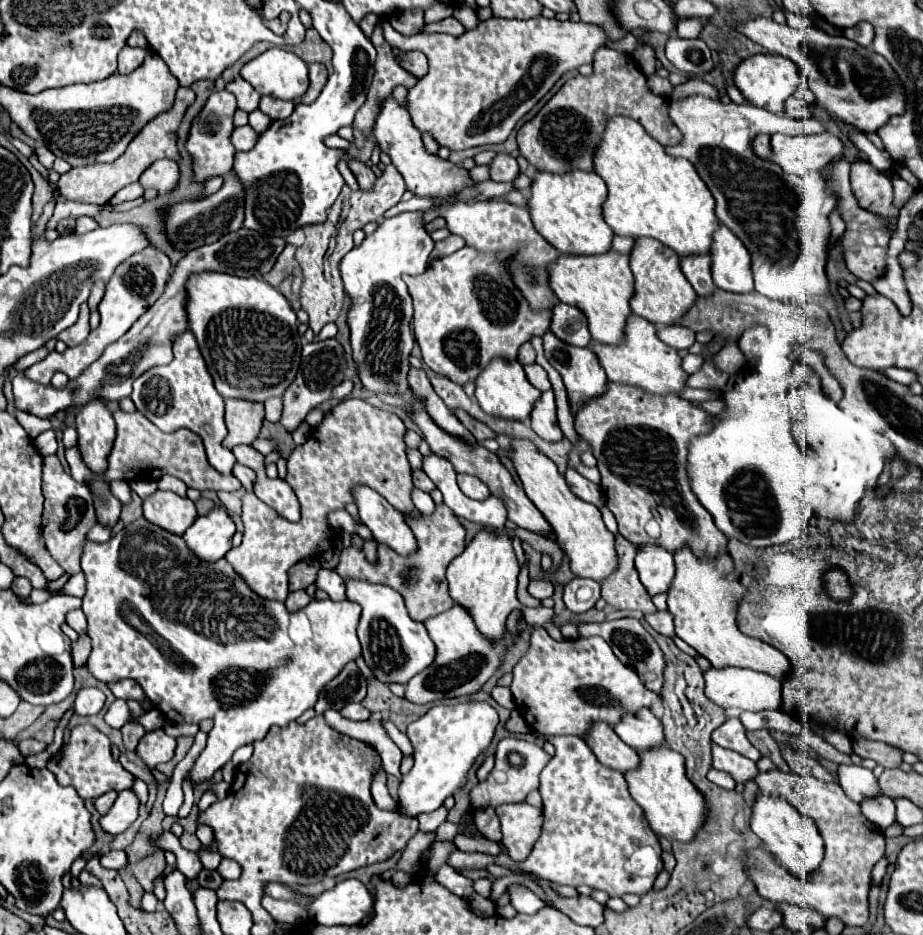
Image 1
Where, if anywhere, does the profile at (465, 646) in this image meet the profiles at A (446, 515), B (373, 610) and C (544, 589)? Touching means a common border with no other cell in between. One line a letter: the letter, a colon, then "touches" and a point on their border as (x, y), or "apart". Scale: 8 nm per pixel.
A: touches (439, 613)
B: touches (434, 654)
C: apart

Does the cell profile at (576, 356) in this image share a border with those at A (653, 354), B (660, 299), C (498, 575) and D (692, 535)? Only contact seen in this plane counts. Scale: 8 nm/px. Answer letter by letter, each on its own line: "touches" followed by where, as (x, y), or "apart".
A: touches (598, 363)
B: apart
C: apart
D: touches (592, 398)

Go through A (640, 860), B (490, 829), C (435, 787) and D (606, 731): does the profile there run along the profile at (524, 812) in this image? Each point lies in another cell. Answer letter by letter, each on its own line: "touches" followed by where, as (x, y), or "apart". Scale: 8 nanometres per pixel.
A: touches (532, 846)
B: touches (500, 824)
C: apart
D: apart

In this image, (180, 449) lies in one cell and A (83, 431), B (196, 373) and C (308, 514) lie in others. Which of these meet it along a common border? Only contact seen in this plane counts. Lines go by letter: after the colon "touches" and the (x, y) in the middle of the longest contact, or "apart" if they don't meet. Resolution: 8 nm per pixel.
A: touches (112, 445)
B: touches (179, 429)
C: touches (237, 479)

